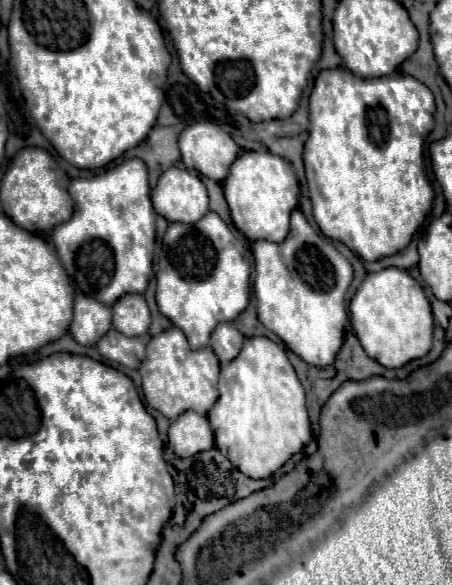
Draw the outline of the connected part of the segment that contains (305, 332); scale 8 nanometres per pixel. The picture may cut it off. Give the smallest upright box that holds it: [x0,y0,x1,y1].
[255,209,353,367]

